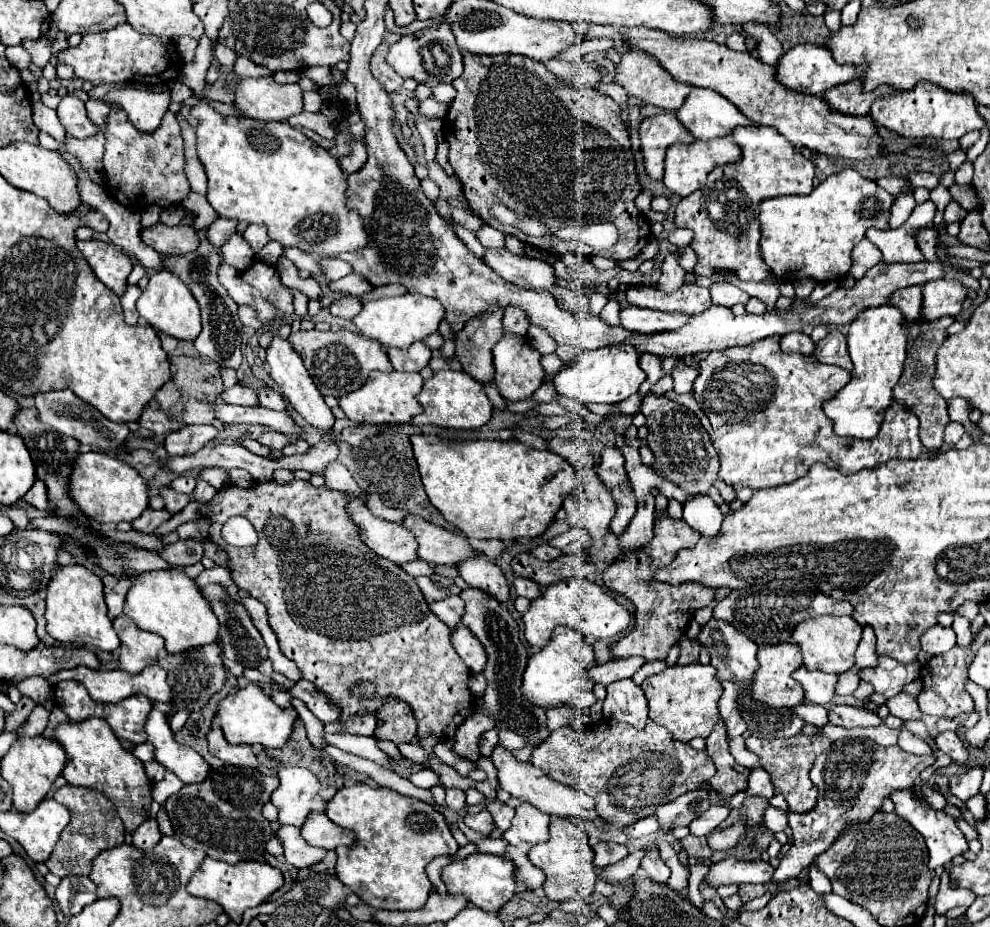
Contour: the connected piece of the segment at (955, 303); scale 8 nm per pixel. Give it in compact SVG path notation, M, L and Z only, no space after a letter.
M933 280L923 286L925 320L957 316L967 298L967 288L959 280Z

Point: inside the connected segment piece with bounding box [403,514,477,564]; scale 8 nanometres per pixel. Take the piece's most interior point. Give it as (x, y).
(436, 545)

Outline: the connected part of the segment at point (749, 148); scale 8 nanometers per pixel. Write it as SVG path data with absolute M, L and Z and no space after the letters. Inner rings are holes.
M741 126L733 130L733 138L743 150L739 166L713 170L707 188L689 194L689 198L677 204L675 224L695 232L691 248L699 258L695 264L697 276L711 276L715 270L731 270L741 280L763 282L771 274L771 268L765 264L759 250L759 202L785 194L809 194L813 190L815 166L773 128ZM717 220L723 224L715 224Z

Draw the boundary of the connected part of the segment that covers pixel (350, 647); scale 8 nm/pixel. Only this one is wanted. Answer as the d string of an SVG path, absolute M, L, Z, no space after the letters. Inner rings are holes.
M273 480L253 482L249 488L227 484L209 502L211 528L207 538L227 552L233 582L265 604L269 626L279 640L281 652L297 664L305 680L313 682L321 692L327 692L343 710L341 720L361 710L379 710L383 698L393 696L409 702L413 708L419 722L417 736L433 734L437 738L453 738L457 726L473 712L473 696L467 690L471 672L451 644L449 626L429 610L415 578L361 542L359 528L347 514L347 502L349 498L345 498L343 492L315 488L305 480L293 480L289 484L277 484ZM231 516L245 516L253 524L259 534L257 546L235 548L225 544L221 526ZM357 682L375 684L377 690L373 698L353 694Z

